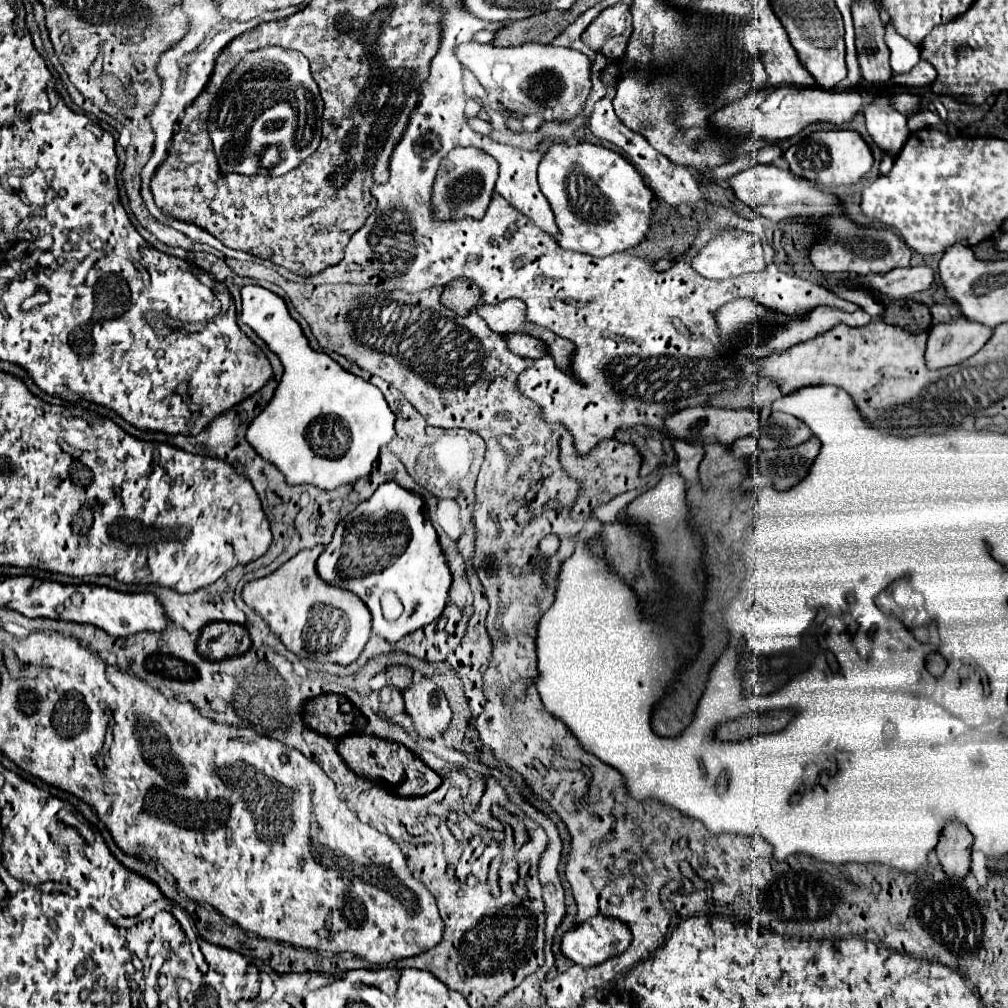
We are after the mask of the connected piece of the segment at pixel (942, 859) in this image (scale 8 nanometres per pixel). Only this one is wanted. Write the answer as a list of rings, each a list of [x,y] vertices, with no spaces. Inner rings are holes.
[[[949,823],[943,829],[935,853],[947,877],[967,877],[971,871],[971,845],[973,835],[961,823]]]

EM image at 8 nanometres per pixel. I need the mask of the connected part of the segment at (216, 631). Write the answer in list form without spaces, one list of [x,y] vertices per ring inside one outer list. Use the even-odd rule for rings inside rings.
[[[221,621],[207,623],[197,639],[197,651],[201,653],[201,657],[209,661],[241,655],[249,647],[251,647],[249,631],[237,623],[221,623]]]

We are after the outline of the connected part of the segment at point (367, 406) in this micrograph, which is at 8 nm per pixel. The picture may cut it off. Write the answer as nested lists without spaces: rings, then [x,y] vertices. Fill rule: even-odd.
[[[247,285],[241,289],[241,299],[241,321],[249,325],[257,333],[257,337],[261,337],[267,343],[267,347],[281,359],[285,367],[285,373],[275,389],[273,399],[247,427],[245,439],[249,441],[249,445],[265,461],[275,465],[285,475],[289,485],[309,483],[323,491],[331,491],[341,485],[353,483],[361,477],[367,477],[373,469],[373,463],[379,457],[381,445],[387,445],[395,437],[395,415],[389,409],[383,393],[365,379],[345,371],[327,353],[313,351],[309,347],[307,337],[303,335],[301,325],[289,315],[285,301],[273,291],[267,291],[259,285]]]

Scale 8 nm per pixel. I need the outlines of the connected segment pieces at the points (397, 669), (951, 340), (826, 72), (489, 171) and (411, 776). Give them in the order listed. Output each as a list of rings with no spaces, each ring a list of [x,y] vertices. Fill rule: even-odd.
[[[401,665],[387,667],[387,679],[397,689],[407,689],[413,683],[413,669],[411,667],[401,667]]]
[[[959,317],[955,321],[949,323],[939,323],[929,331],[929,339],[927,339],[927,351],[925,351],[925,361],[929,369],[939,369],[939,367],[951,367],[951,365],[959,365],[959,361],[969,359],[971,355],[975,355],[991,337],[991,329],[983,327],[975,321],[969,321],[965,317]]]
[[[779,7],[775,9],[775,13],[781,19],[785,31],[789,33],[791,45],[795,47],[799,61],[823,89],[831,89],[839,81],[845,79],[847,69],[845,69],[845,45],[843,45],[843,19],[837,7],[833,9],[807,9],[805,7],[801,11],[797,9],[791,13],[789,9]]]
[[[457,147],[453,149],[439,167],[439,173],[435,177],[435,185],[433,185],[433,199],[431,199],[431,207],[435,217],[439,217],[439,221],[461,221],[463,217],[471,217],[471,219],[479,219],[485,215],[487,205],[491,201],[493,195],[493,187],[497,181],[497,163],[493,161],[491,155],[475,149],[475,147]]]
[[[351,735],[337,741],[337,753],[347,763],[347,767],[353,769],[355,775],[371,779],[379,787],[399,795],[399,797],[411,797],[411,795],[427,795],[433,789],[439,787],[441,777],[431,771],[421,759],[417,759],[405,745],[389,743],[385,739],[379,739],[375,735]]]

